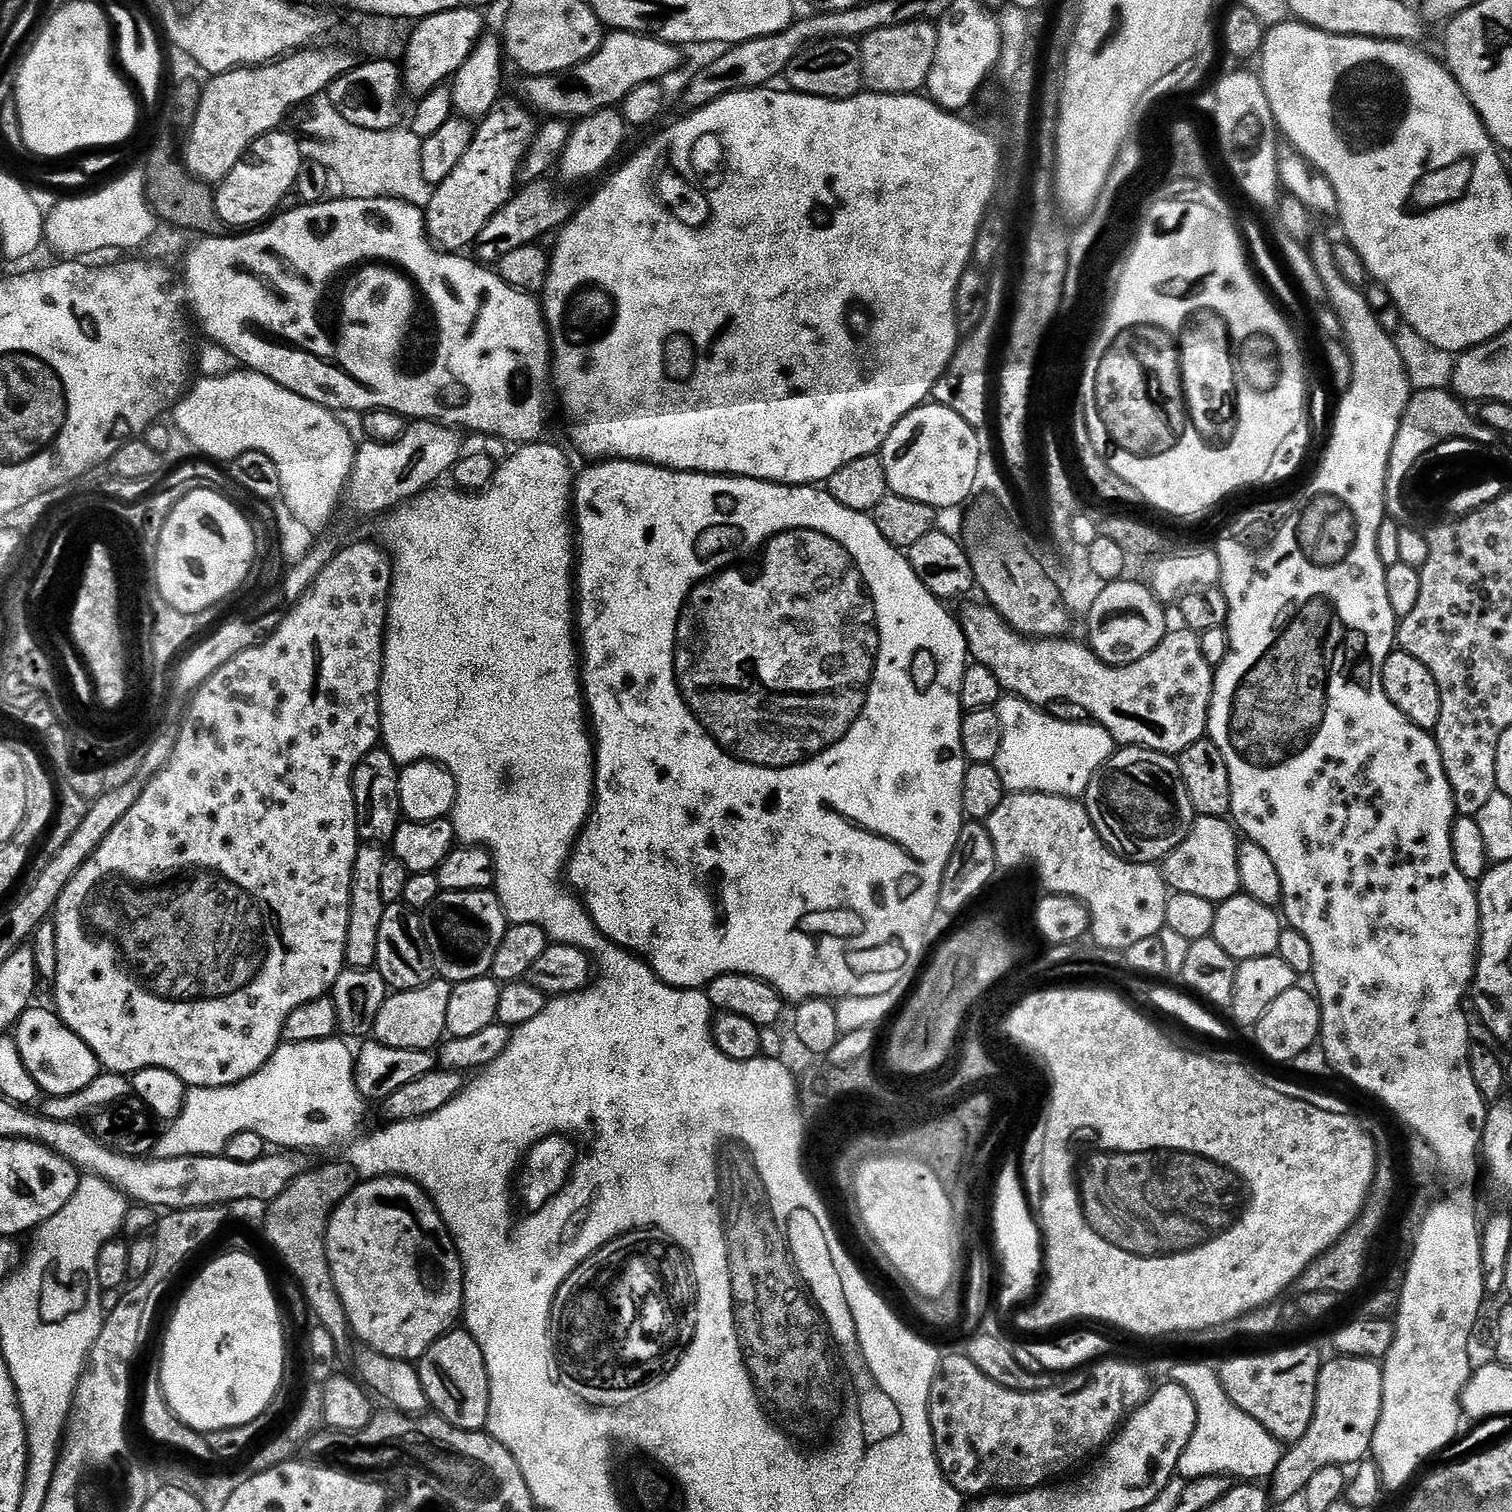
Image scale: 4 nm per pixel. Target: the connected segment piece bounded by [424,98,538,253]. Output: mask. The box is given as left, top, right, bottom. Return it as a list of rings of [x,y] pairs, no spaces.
[[[501,99],[492,113],[475,125],[475,132],[466,154],[463,154],[453,172],[440,184],[435,185],[424,212],[424,222],[432,244],[439,246],[445,253],[459,253],[464,247],[467,249],[474,245],[482,232],[482,226],[486,226],[489,218],[514,195],[520,164],[528,152],[528,147],[532,145],[532,137],[536,135],[538,127],[537,121],[534,122],[528,117],[529,109],[519,99],[516,100]]]

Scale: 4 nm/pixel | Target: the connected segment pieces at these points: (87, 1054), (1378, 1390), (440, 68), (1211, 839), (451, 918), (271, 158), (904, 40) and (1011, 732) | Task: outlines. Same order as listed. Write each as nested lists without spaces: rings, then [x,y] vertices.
[[[29,1007],[14,1029],[14,1039],[22,1054],[22,1062],[26,1062],[26,1070],[30,1070],[41,1093],[48,1096],[65,1096],[86,1090],[86,1086],[90,1086],[90,1082],[94,1082],[94,1078],[102,1071],[100,1061],[90,1046],[86,1046],[78,1034],[64,1025],[51,1007],[36,1007]]]
[[[1353,1356],[1332,1358],[1320,1370],[1316,1387],[1316,1409],[1310,1430],[1298,1443],[1281,1455],[1274,1474],[1270,1477],[1270,1496],[1279,1502],[1304,1491],[1306,1482],[1331,1464],[1356,1466],[1371,1453],[1374,1430],[1382,1414],[1384,1370],[1377,1361]]]
[[[455,8],[454,10],[446,10],[439,12],[433,16],[427,16],[415,25],[416,28],[412,32],[412,37],[407,37],[406,47],[403,49],[404,60],[402,59],[402,84],[405,89],[408,88],[416,95],[416,98],[423,98],[432,91],[433,88],[439,88],[445,83],[456,71],[466,62],[466,58],[470,58],[470,54],[474,50],[476,41],[485,35],[484,20],[480,17],[481,13],[475,8]]]
[[[1197,816],[1192,822],[1190,834],[1186,834],[1183,842],[1163,861],[1164,881],[1172,892],[1194,894],[1219,906],[1241,891],[1238,878],[1241,843],[1237,829],[1225,817]]]
[[[495,891],[445,892],[434,898],[434,902],[423,913],[424,937],[432,954],[435,975],[455,986],[470,982],[492,971],[494,954],[502,946],[502,938],[508,933],[509,923],[504,907]]]
[[[277,130],[259,136],[248,147],[244,159],[239,160],[228,177],[220,181],[214,195],[216,209],[225,225],[232,227],[233,224],[236,230],[263,225],[281,207],[279,204],[287,198],[288,192],[290,196],[295,189],[298,170],[303,166],[306,156],[300,151],[300,140],[284,131]]]
[[[915,20],[902,26],[874,30],[859,41],[863,87],[881,96],[910,96],[919,93],[928,83],[930,66],[938,50],[937,25],[931,20]]]
[[[1001,695],[995,709],[1002,722],[1002,746],[994,763],[998,778],[1002,778],[1009,793],[1041,792],[1051,796],[1083,797],[1096,771],[1118,748],[1111,734],[1100,724],[1083,719],[1059,720],[1051,716],[1051,711],[1037,708],[1021,696]]]

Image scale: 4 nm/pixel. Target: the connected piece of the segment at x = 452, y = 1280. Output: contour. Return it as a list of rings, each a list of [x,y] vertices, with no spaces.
[[[379,1176],[376,1180],[357,1183],[352,1193],[332,1213],[328,1223],[328,1261],[334,1274],[336,1289],[342,1298],[342,1306],[348,1315],[348,1327],[354,1333],[355,1339],[357,1336],[361,1345],[386,1354],[391,1360],[419,1361],[420,1357],[426,1354],[426,1350],[430,1350],[433,1342],[439,1336],[453,1331],[455,1324],[452,1323],[461,1319],[464,1311],[464,1263],[460,1260],[460,1252],[448,1232],[446,1222],[440,1217],[440,1211],[436,1209],[427,1192],[412,1180],[406,1180],[402,1176]]]

